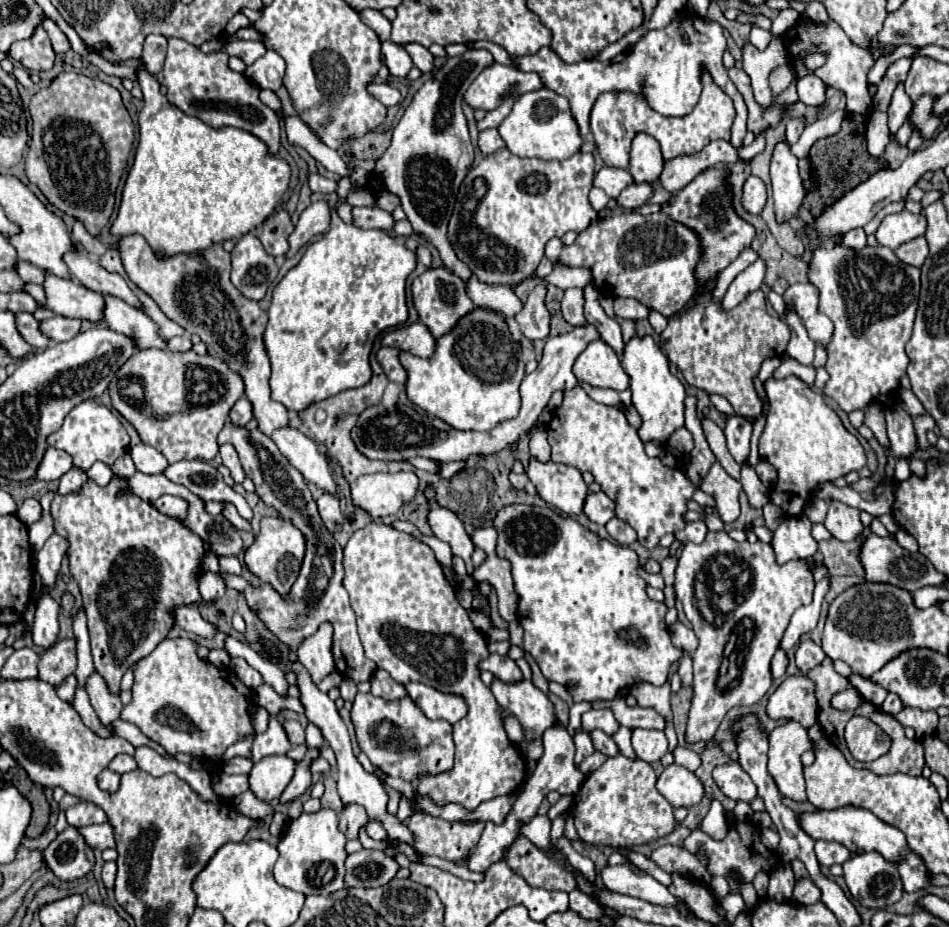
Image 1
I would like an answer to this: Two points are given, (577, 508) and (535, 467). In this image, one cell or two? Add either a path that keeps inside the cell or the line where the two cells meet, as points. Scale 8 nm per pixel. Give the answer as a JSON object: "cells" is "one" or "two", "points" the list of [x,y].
{"cells":"one","points":[[562,500]]}

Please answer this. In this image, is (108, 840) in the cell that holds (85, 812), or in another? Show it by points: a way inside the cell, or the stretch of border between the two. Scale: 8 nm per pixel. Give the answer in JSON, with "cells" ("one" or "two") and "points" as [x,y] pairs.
{"cells":"two","points":[[78,827],[92,826],[93,824],[104,824],[108,821]]}

